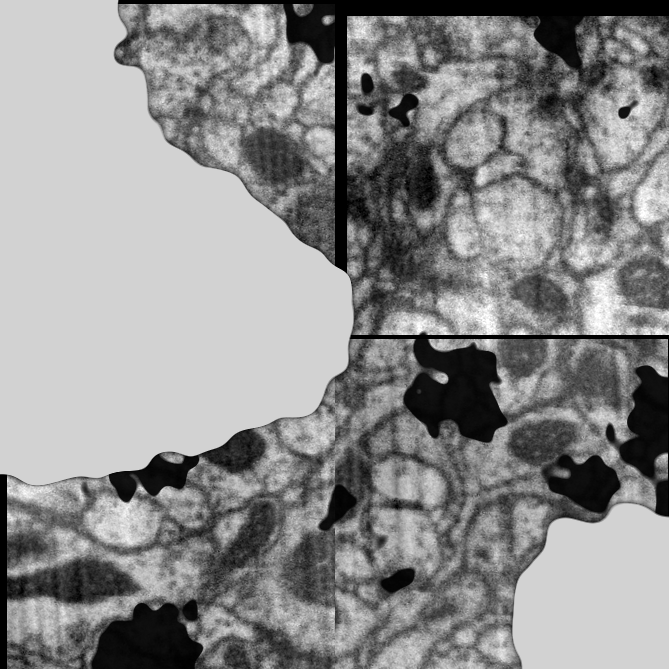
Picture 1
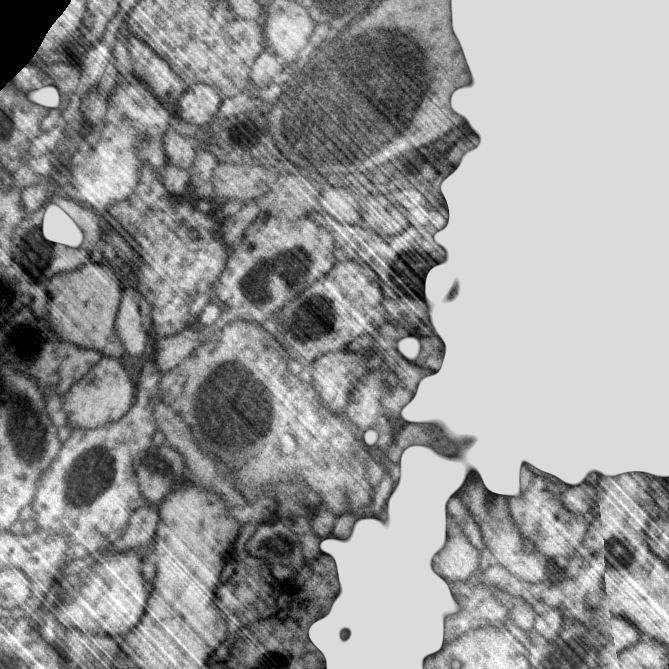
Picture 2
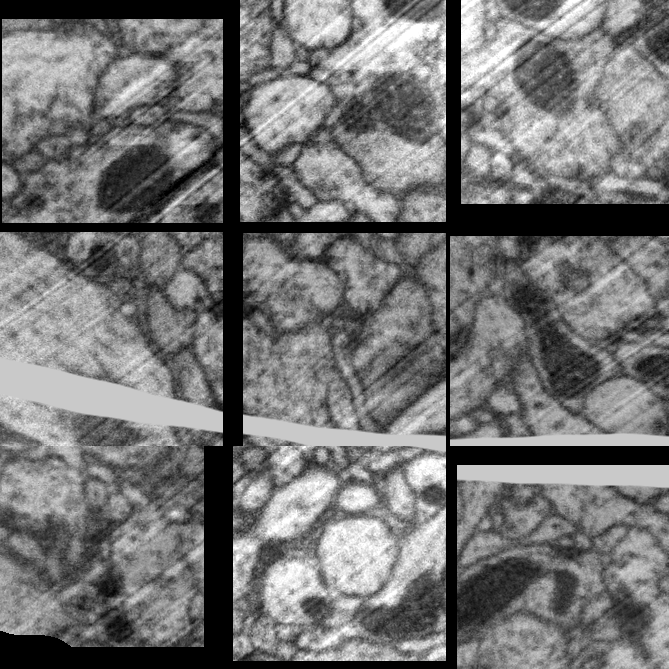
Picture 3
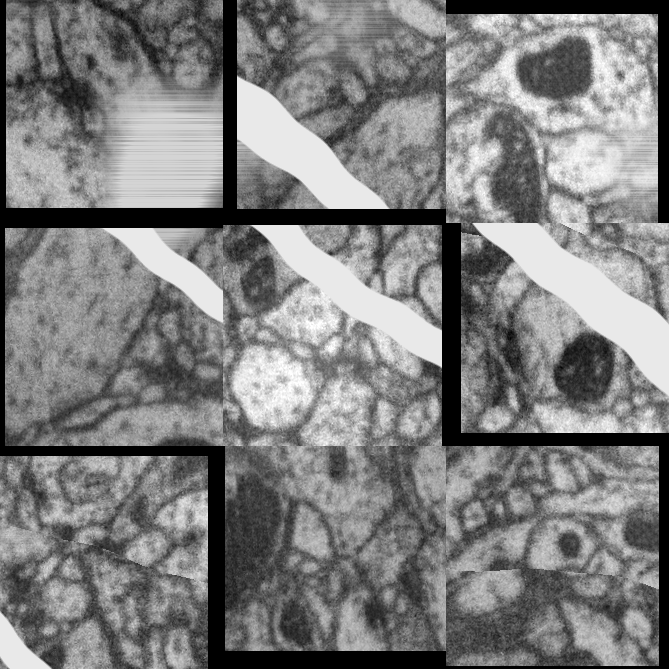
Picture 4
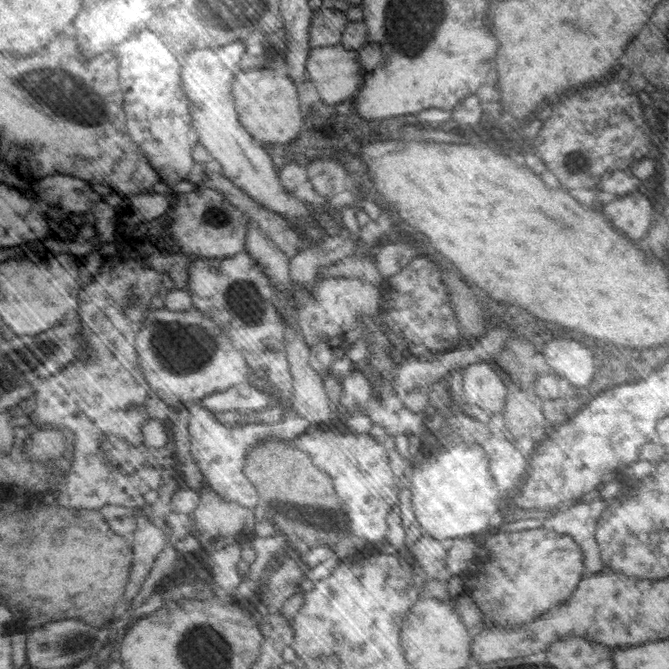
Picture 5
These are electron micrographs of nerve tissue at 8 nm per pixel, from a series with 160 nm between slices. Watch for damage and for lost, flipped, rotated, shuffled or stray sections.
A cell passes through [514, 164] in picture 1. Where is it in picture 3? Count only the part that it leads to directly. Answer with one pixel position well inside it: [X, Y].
[624, 9]

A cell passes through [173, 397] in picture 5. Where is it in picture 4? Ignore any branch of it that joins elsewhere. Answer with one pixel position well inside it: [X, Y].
[200, 520]

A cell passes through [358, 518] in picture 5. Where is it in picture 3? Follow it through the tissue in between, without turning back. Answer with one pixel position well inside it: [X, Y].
[333, 175]

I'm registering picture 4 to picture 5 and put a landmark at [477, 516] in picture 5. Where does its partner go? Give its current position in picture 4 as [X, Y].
[260, 422]

